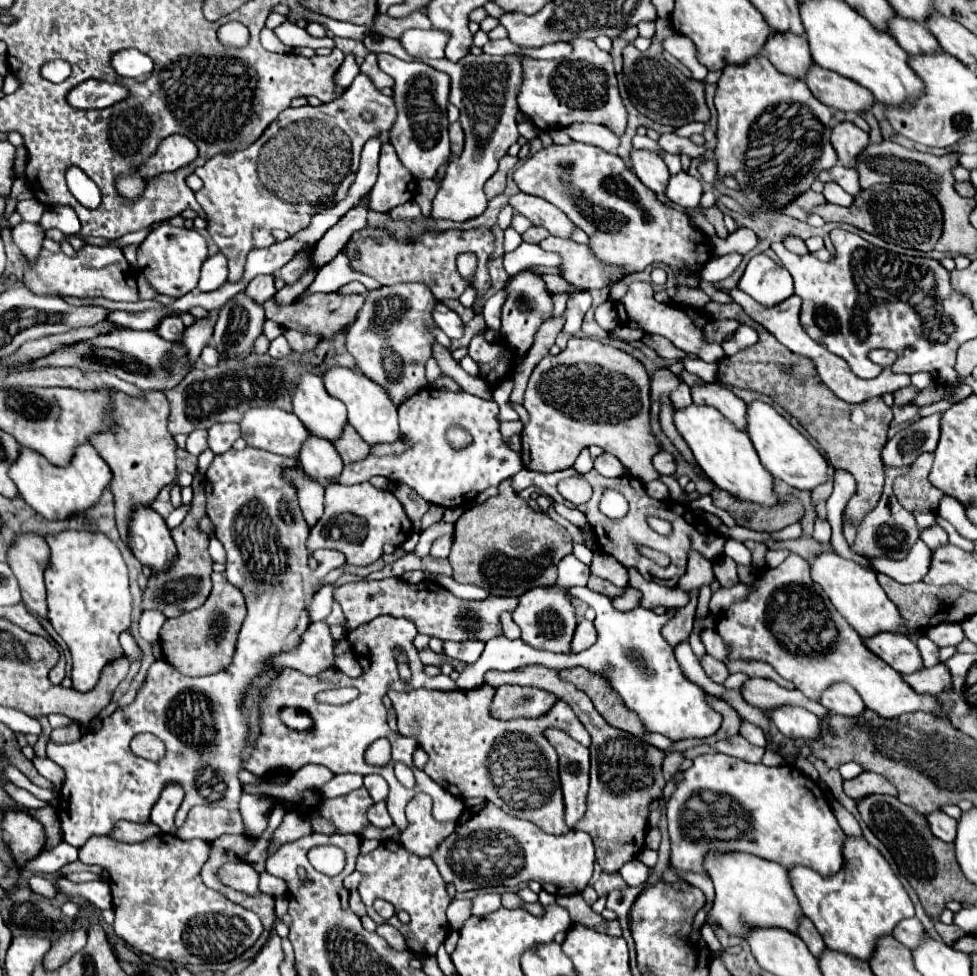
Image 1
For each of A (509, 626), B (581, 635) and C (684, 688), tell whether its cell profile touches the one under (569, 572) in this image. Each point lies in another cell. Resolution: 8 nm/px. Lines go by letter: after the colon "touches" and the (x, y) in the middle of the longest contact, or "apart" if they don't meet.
A: apart
B: apart
C: touches (577, 585)

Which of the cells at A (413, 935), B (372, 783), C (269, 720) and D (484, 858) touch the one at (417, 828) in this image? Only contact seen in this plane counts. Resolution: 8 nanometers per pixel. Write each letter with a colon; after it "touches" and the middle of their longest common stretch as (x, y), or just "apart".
A: touches (411, 852)
B: apart
C: touches (430, 810)
D: touches (444, 839)

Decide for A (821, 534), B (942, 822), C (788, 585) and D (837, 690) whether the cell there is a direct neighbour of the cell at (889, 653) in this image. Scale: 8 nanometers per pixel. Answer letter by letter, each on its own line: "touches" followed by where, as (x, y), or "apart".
A: apart
B: apart
C: touches (881, 658)
D: apart

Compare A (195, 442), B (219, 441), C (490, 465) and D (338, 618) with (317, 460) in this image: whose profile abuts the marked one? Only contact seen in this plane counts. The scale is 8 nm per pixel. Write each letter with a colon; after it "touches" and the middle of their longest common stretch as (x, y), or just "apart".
A: apart
B: apart
C: touches (330, 479)
D: apart

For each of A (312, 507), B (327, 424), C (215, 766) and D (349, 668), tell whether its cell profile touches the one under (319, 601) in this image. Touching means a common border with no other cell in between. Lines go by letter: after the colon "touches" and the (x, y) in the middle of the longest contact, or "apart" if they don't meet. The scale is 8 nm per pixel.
A: apart
B: apart
C: touches (310, 602)
D: apart

